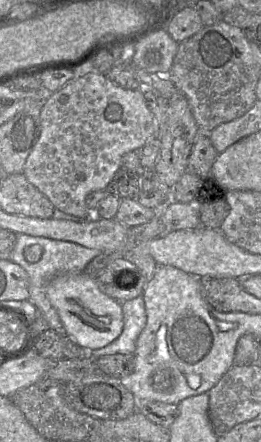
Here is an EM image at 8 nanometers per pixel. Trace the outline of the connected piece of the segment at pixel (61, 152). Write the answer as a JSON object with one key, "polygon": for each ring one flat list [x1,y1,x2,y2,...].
{"polygon":[[90,72,84,76,73,78,60,90,51,94,43,105,40,113,41,132,40,136,26,159,23,174,27,180,40,190,52,202,54,207,66,214,77,216,79,218,90,218,93,213,86,205,88,194,102,190,108,187,115,174,122,168,122,157,124,154,137,150,148,140,156,137,156,122,152,112,149,110,144,95,141,90,127,90,112,83,107,76,98,72]]}

